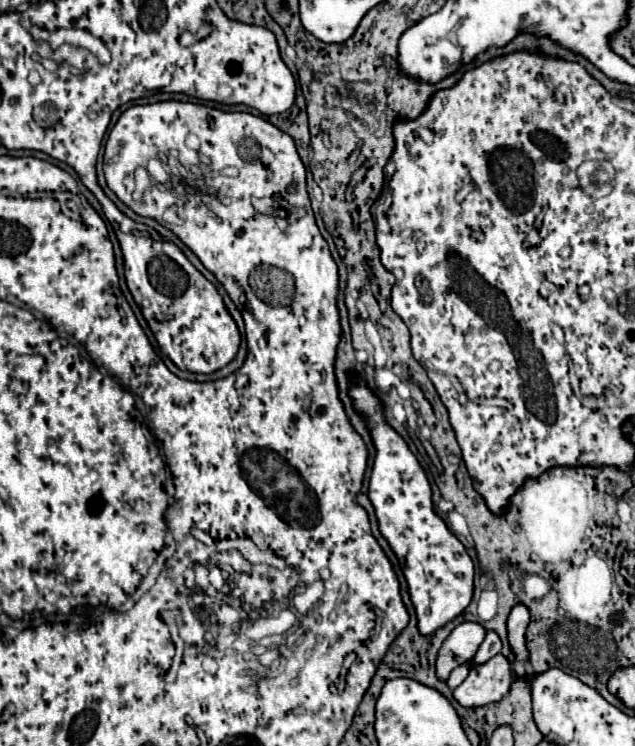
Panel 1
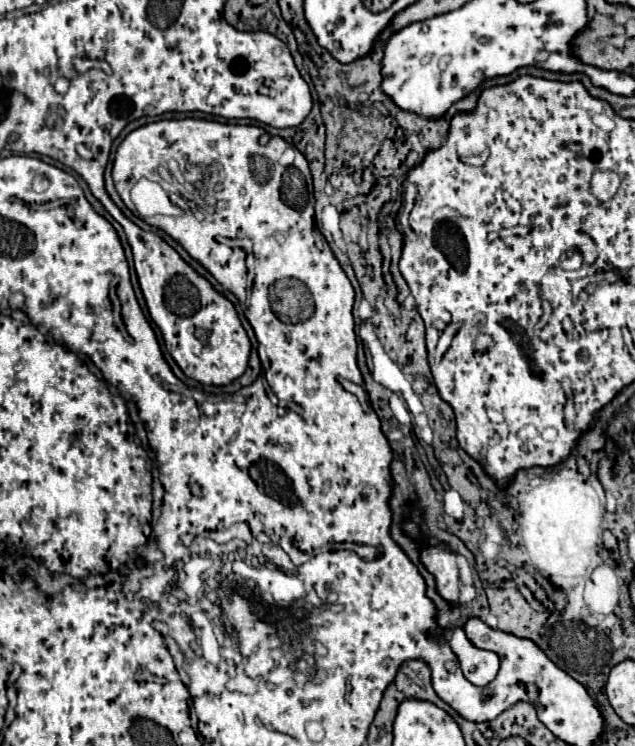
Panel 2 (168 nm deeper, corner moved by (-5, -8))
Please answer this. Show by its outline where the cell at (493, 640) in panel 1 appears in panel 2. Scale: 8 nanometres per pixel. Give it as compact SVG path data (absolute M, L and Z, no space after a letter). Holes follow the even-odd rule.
M455 628L451 634L451 650L455 652L465 678L475 686L487 686L499 672L499 656L489 650L481 650L469 642L463 628Z

